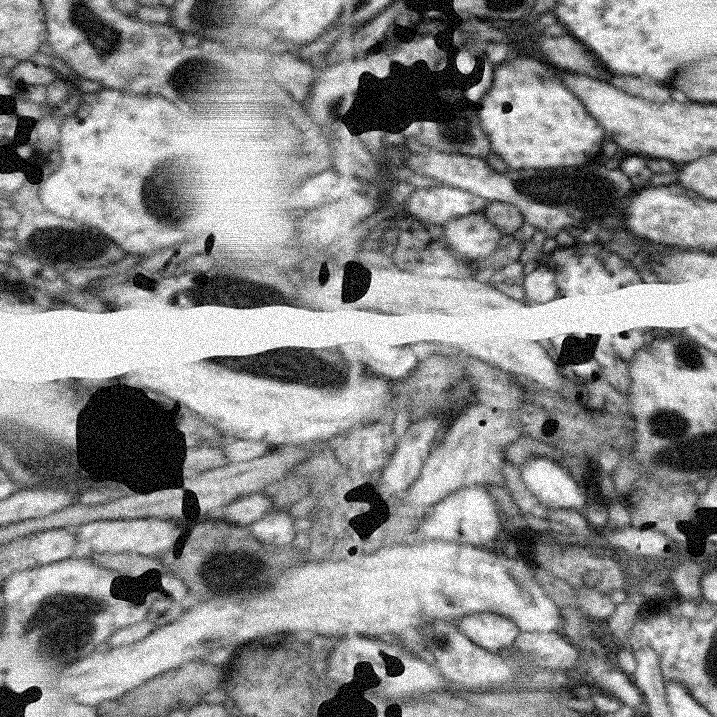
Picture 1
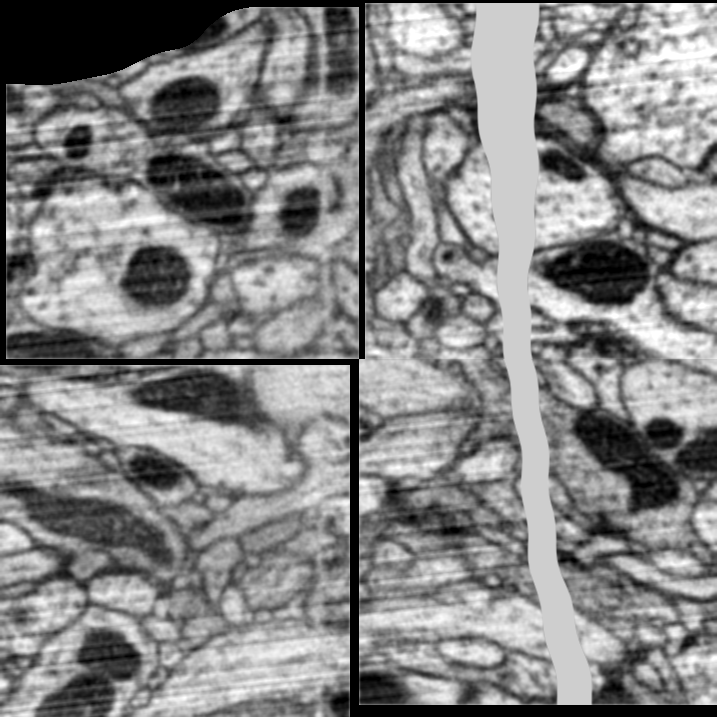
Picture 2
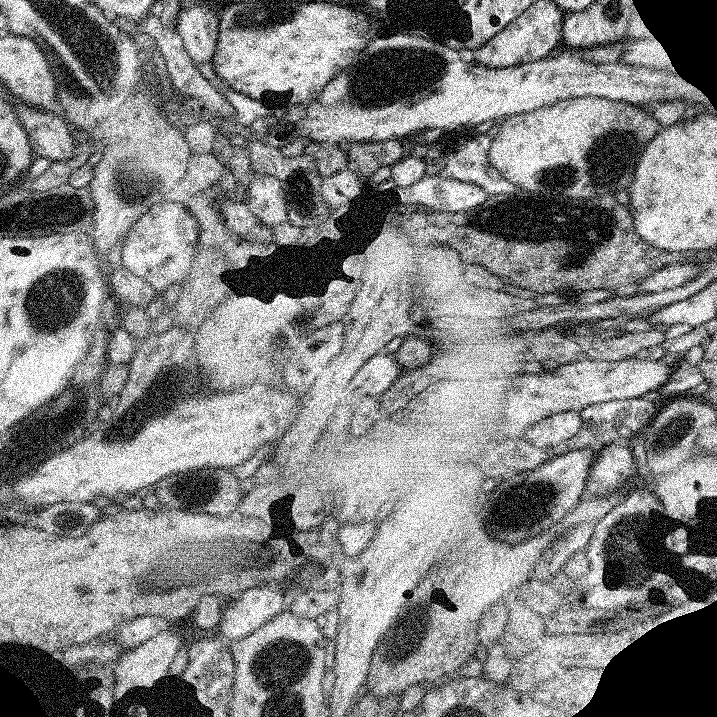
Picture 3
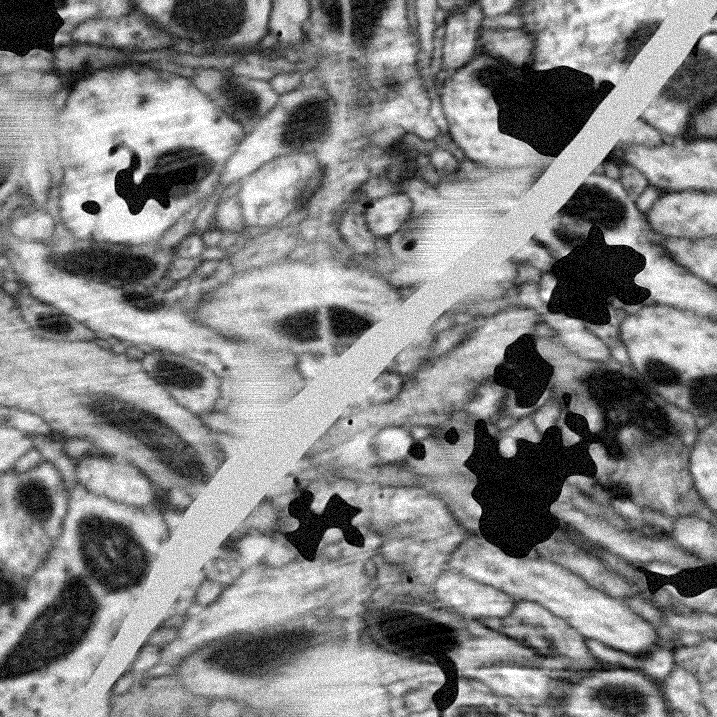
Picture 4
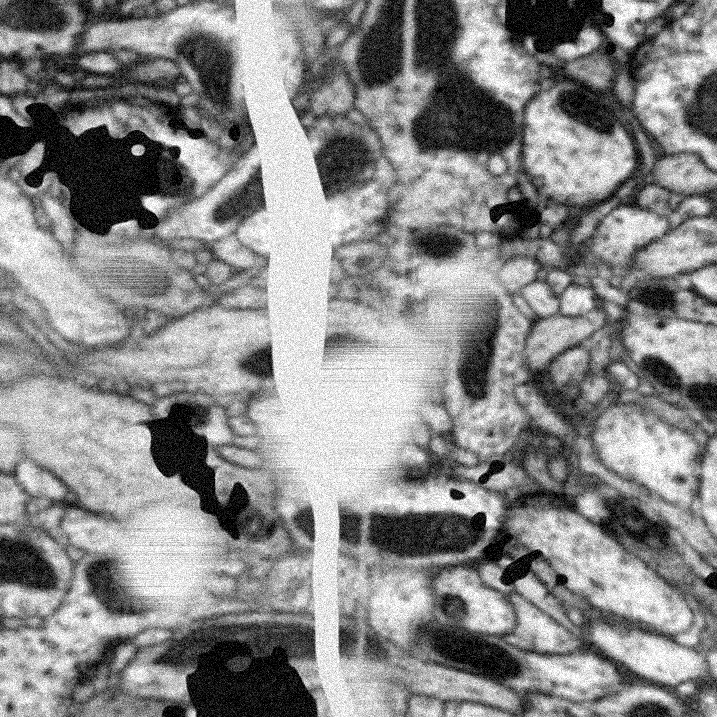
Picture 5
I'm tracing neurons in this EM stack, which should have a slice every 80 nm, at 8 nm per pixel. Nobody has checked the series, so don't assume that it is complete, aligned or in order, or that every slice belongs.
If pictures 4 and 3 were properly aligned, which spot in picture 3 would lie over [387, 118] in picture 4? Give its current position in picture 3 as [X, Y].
[189, 130]

